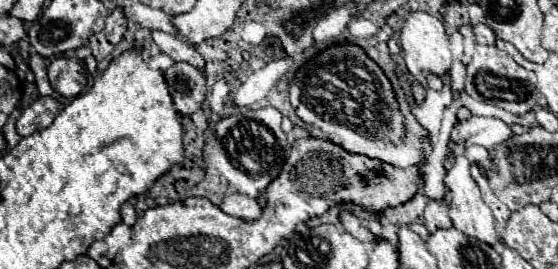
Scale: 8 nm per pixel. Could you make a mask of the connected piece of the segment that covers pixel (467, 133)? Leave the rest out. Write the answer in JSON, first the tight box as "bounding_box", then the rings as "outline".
{"bounding_box":[452,116,514,148],"outline":[[[472,116],[470,120],[456,124],[452,134],[454,134],[456,144],[466,144],[466,146],[480,144],[484,148],[498,146],[514,136],[512,128],[508,124],[504,124],[502,120],[482,118],[482,116]]]}

